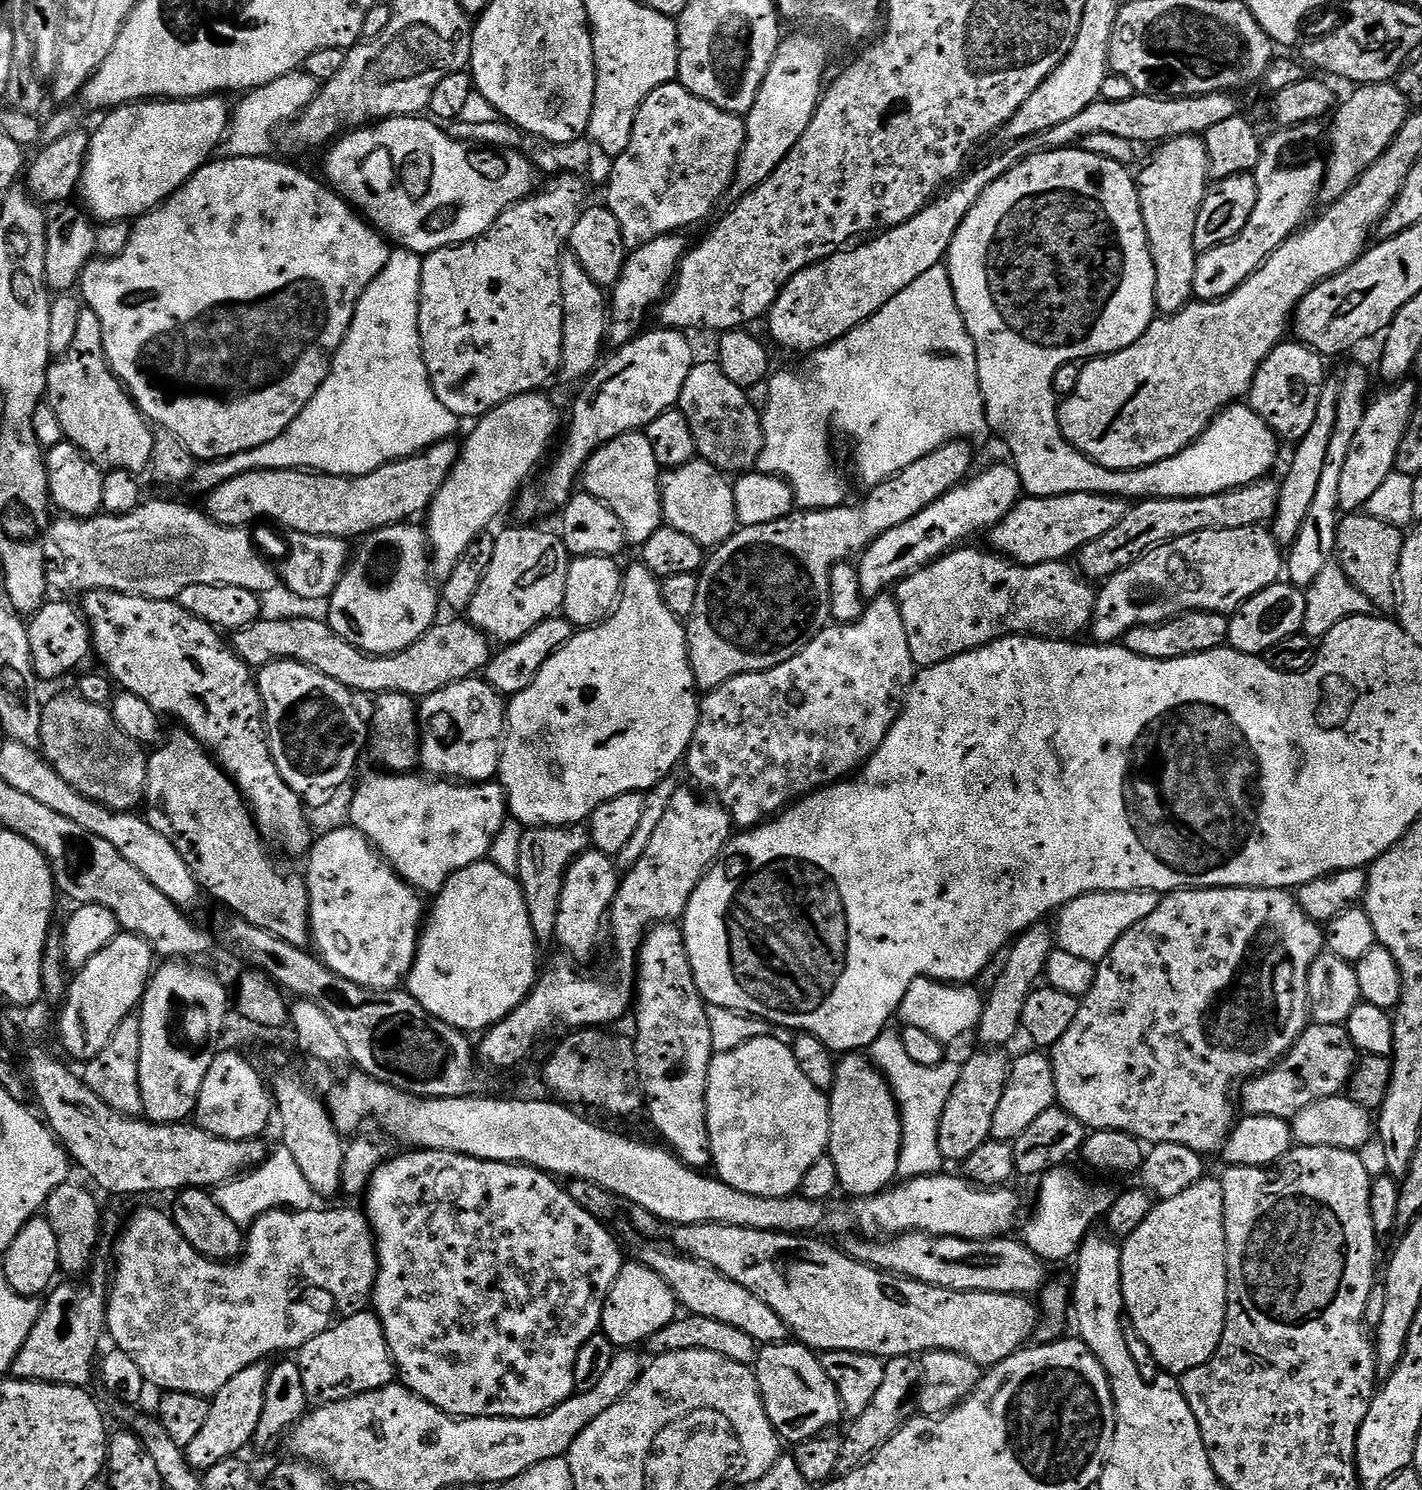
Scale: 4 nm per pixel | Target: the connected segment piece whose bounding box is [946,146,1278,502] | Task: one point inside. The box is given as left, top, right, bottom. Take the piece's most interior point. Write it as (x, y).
(1052, 266)

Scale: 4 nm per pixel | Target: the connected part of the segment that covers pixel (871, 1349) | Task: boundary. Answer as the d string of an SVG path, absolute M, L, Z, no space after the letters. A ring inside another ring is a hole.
M677 1224L671 1229L672 1241L671 1247L677 1253L689 1256L692 1260L702 1262L714 1270L721 1272L726 1278L738 1282L738 1286L746 1286L754 1298L762 1298L778 1318L788 1327L789 1333L799 1343L807 1348L815 1350L817 1353L829 1352L830 1350L850 1350L851 1352L861 1352L871 1356L881 1358L891 1358L894 1356L916 1356L926 1352L957 1352L966 1358L970 1358L975 1364L981 1366L991 1366L1010 1358L1015 1352L1029 1343L1028 1335L1033 1335L1034 1329L1038 1324L1038 1308L1035 1303L1032 1304L1027 1295L1024 1294L998 1294L997 1292L955 1292L946 1290L938 1286L923 1284L917 1280L911 1280L908 1276L894 1276L890 1272L884 1272L881 1268L872 1268L868 1264L862 1264L859 1260L849 1256L847 1251L835 1248L832 1244L823 1244L820 1240L812 1240L808 1234L793 1234L791 1232L767 1232L766 1230L750 1230L742 1226L730 1226L729 1224Z

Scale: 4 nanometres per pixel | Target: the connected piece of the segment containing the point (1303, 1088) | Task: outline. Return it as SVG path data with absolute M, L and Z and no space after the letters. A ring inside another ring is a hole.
M1309 1023L1277 1064L1243 1081L1238 1090L1239 1107L1249 1116L1277 1116L1288 1120L1310 1102L1341 1095L1357 1063L1358 1053L1344 1024Z

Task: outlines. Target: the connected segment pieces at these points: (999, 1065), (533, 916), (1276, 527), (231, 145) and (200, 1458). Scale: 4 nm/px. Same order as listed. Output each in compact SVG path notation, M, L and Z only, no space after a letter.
M1000 1050L980 1051L984 1052L976 1052L960 1064L958 1082L954 1082L954 1090L950 1090L950 1098L946 1098L946 1110L942 1110L938 1150L948 1162L963 1162L990 1139L994 1110L998 1110L998 1102L1002 1102L1002 1090L1008 1081L1009 1057L1004 1057Z
M564 824L561 828L528 828L518 854L516 876L526 898L532 929L537 941L551 941L556 935L558 902L562 898L562 882L570 866L583 852L589 851L592 836L584 824Z
M1336 382L1325 383L1322 398L1318 398L1318 414L1314 414L1314 423L1306 432L1306 438L1297 441L1292 452L1292 461L1288 464L1288 473L1279 481L1280 494L1278 506L1270 521L1273 538L1282 546L1290 546L1298 538L1298 530L1302 530L1302 522L1318 490L1318 481L1326 463L1326 453L1330 447L1330 438L1334 435L1334 422L1338 419L1338 396L1340 385Z
M303 70L290 74L282 74L282 78L274 78L274 82L266 82L266 86L258 86L241 95L240 100L230 112L228 134L224 138L223 151L228 156L238 158L254 158L255 156L271 157L272 143L276 140L279 128L287 129L308 109L319 95L321 81L310 78Z
M264 1362L246 1366L246 1370L234 1374L234 1378L230 1378L230 1382L226 1382L226 1386L222 1386L222 1390L218 1390L215 1396L211 1397L206 1423L183 1449L188 1464L197 1473L208 1472L210 1466L218 1466L218 1462L231 1456L239 1457L240 1451L255 1441L258 1418L262 1418L262 1406L266 1402L269 1371L269 1365Z

